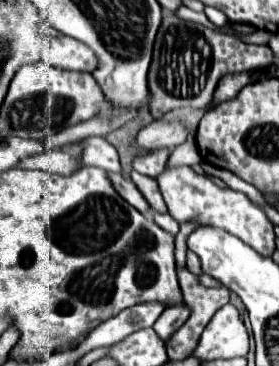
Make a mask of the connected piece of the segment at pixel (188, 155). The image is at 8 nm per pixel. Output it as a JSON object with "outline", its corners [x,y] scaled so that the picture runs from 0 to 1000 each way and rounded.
{"outline":[[[706,355],[685,361],[685,372],[613,415],[606,454],[627,454],[627,448],[670,448],[670,454],[720,448],[720,426],[713,426],[713,410],[706,410],[699,366],[706,366]]]}

